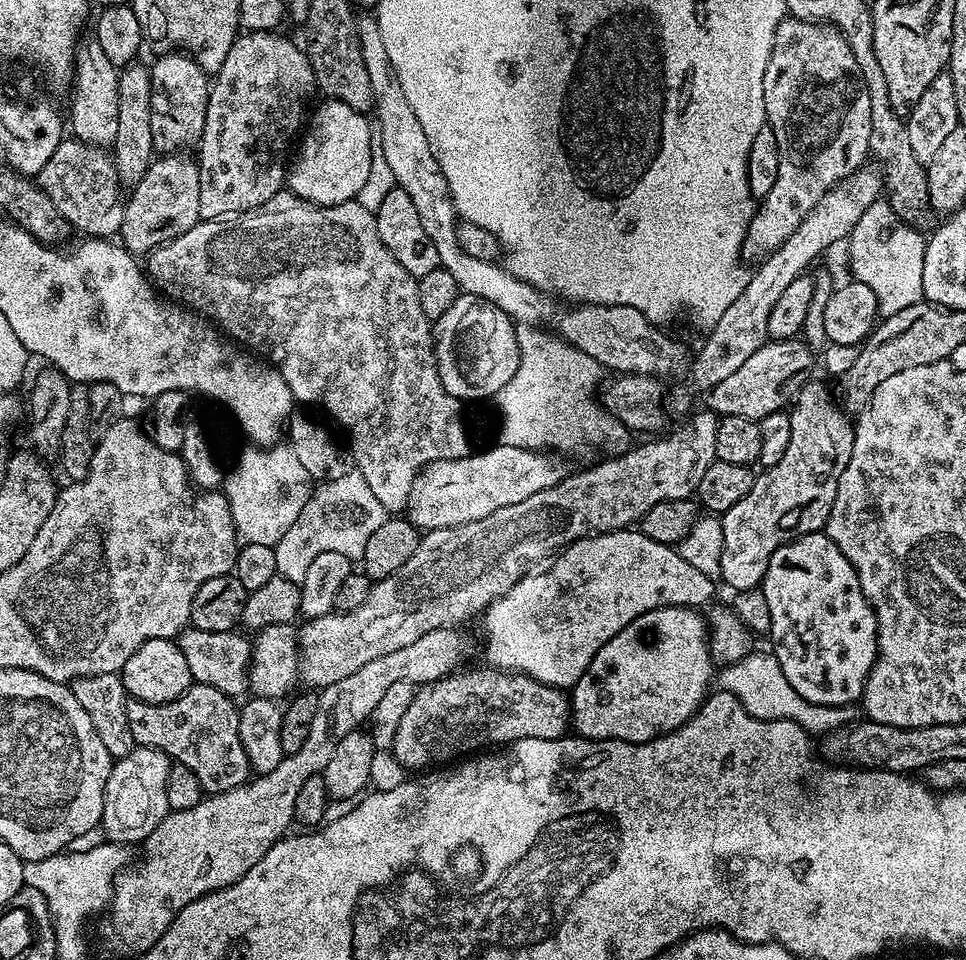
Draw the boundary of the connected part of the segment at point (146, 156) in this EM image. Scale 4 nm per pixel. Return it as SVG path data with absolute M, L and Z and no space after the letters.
M133 62L119 69L118 78L118 134L110 146L112 161L116 163L116 173L121 185L137 184L146 174L154 159L152 135L150 134L150 94L152 74L147 63Z

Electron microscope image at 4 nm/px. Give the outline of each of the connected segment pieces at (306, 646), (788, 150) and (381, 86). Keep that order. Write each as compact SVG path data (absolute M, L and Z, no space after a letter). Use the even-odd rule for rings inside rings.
M711 410L703 411L691 413L692 421L681 436L668 436L665 440L652 438L649 439L652 440L649 444L640 444L637 448L630 449L625 456L604 460L585 472L573 471L562 482L558 482L558 486L550 486L550 490L538 490L538 494L533 494L522 502L514 502L514 506L502 506L502 510L494 510L494 514L486 514L486 518L478 522L425 531L410 562L390 574L388 584L383 584L381 580L375 581L370 590L370 598L366 598L366 602L362 602L358 610L333 611L327 616L309 619L308 625L299 629L299 679L303 683L305 680L308 683L305 685L312 690L322 690L334 682L342 682L346 674L354 674L354 670L366 666L366 662L374 662L374 658L382 658L382 654L402 650L402 646L410 646L414 638L430 634L430 630L460 626L463 620L474 615L477 617L499 596L506 594L510 586L518 583L529 569L539 565L536 564L539 560L547 561L576 540L582 540L593 533L627 529L635 525L646 514L646 510L650 510L650 506L663 500L689 499L695 493L698 482L702 482L702 474L706 474L708 467L717 460L718 417ZM400 580L432 580L432 600L420 600L420 604L416 604L416 596L408 600L408 592L404 592L404 584L400 584Z
M785 18L776 28L774 46L762 82L764 114L767 127L778 142L778 174L774 186L763 197L764 209L753 215L748 233L744 235L743 255L767 257L798 226L804 216L818 206L827 191L858 171L869 159L870 94L862 87L860 67L850 50L850 42L834 27L811 20Z
M364 14L361 20L359 17L354 24L354 35L360 49L360 63L366 70L366 78L370 78L372 108L376 112L375 123L378 125L379 155L380 152L384 155L384 164L389 174L396 179L393 180L395 187L406 190L410 202L414 202L414 211L422 221L422 230L426 230L426 238L430 238L434 250L438 250L440 267L450 270L463 295L486 298L486 302L498 306L498 310L506 313L517 325L544 326L540 324L550 323L556 316L557 301L549 293L522 282L499 263L470 258L470 254L458 246L458 213L452 201L450 186L430 150L430 142L426 142L426 134L422 134L418 116L411 109L410 102L406 102L406 94L390 62L390 54L386 54L386 46L382 43L375 15Z

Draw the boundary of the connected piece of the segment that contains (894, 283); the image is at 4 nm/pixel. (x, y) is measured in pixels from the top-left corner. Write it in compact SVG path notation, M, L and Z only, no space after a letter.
M877 202L876 204L870 206L865 212L864 219L853 229L850 235L850 243L848 252L852 255L852 273L851 275L855 279L861 280L866 286L870 286L870 290L874 290L876 295L876 306L881 317L893 316L898 314L898 310L906 310L906 306L914 306L915 304L921 303L924 300L924 291L922 290L922 262L924 261L924 245L926 243L925 237L919 236L918 233L912 229L912 226L904 226L908 228L892 228L892 223L898 220L897 213L894 211L891 203L888 202Z

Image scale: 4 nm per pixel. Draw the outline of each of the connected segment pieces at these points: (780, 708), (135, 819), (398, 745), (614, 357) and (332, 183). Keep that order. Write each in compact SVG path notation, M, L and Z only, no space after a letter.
M753 651L743 656L736 664L721 667L718 672L719 687L723 691L734 694L734 698L742 702L745 710L760 720L792 720L795 724L801 724L810 734L827 733L830 728L829 708L806 702L806 698L802 698L794 690L794 686L786 682L786 674L782 674L782 666L778 666L776 657L767 651L764 652Z
M139 746L113 763L112 773L106 782L100 819L109 841L129 846L143 845L151 832L168 817L170 809L166 802L166 778L172 765L173 761L164 752Z
M457 670L450 676L435 680L415 689L413 702L406 708L406 714L396 725L396 733L390 743L394 758L406 770L432 770L449 762L459 761L469 754L479 753L487 744L507 746L516 740L542 738L559 740L570 728L570 700L559 688L540 684L534 678L514 672L487 670L488 672L463 672Z
M576 304L560 316L558 335L578 350L600 363L601 369L613 368L613 373L636 373L651 378L668 376L675 368L686 364L684 352L664 332L659 332L653 321L621 304Z
M338 99L329 101L311 113L312 121L310 116L303 133L304 141L303 136L299 141L300 153L286 172L286 188L296 195L293 197L317 206L345 204L347 200L357 199L372 176L374 128L369 117Z

